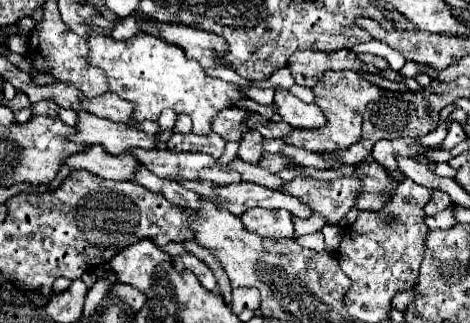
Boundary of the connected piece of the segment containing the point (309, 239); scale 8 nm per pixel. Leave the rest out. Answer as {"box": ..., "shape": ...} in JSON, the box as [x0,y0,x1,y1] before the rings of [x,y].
{"box":[296,231,324,251],"shape":[[[318,231],[314,235],[304,235],[304,237],[298,237],[296,239],[300,247],[306,247],[306,249],[312,249],[312,251],[324,251],[324,235]]]}

